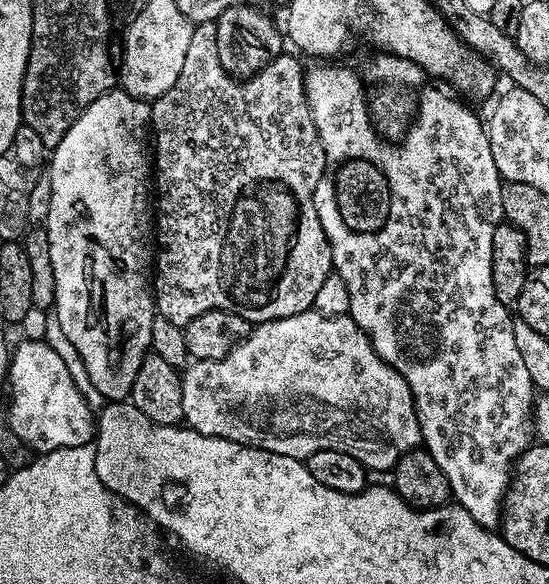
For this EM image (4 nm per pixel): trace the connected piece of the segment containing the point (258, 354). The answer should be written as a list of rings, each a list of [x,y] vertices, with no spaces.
[[[309,310],[302,314],[294,314],[290,318],[268,320],[264,324],[253,327],[252,333],[241,344],[236,344],[230,354],[217,360],[198,360],[189,363],[183,369],[182,382],[182,414],[183,423],[198,434],[206,434],[214,438],[226,438],[251,448],[270,450],[274,454],[286,454],[286,458],[307,461],[310,454],[318,454],[318,450],[342,450],[342,454],[350,454],[350,458],[358,458],[365,469],[373,473],[384,472],[395,468],[402,454],[421,447],[420,423],[416,417],[416,407],[410,386],[398,370],[394,370],[374,350],[370,338],[356,325],[351,316],[323,316],[321,312]]]

